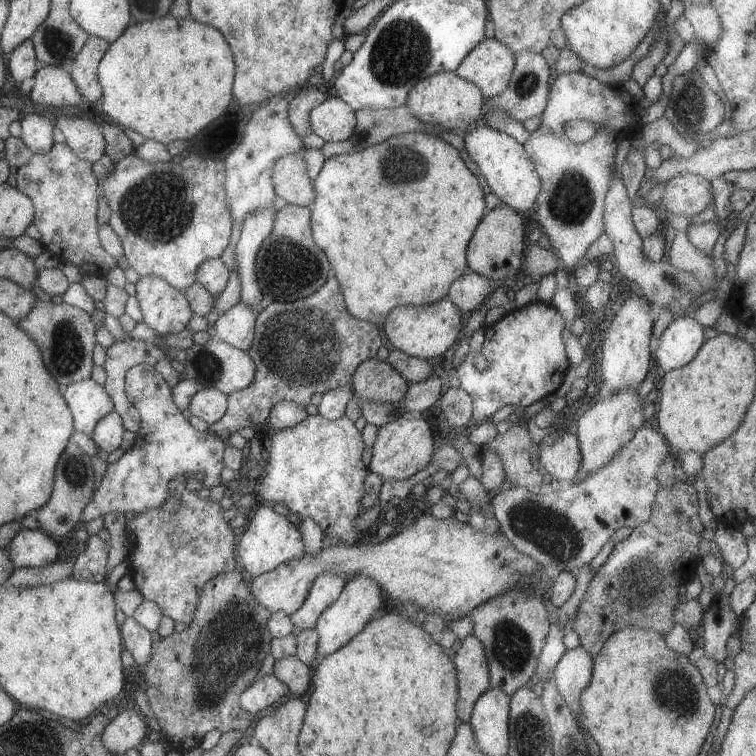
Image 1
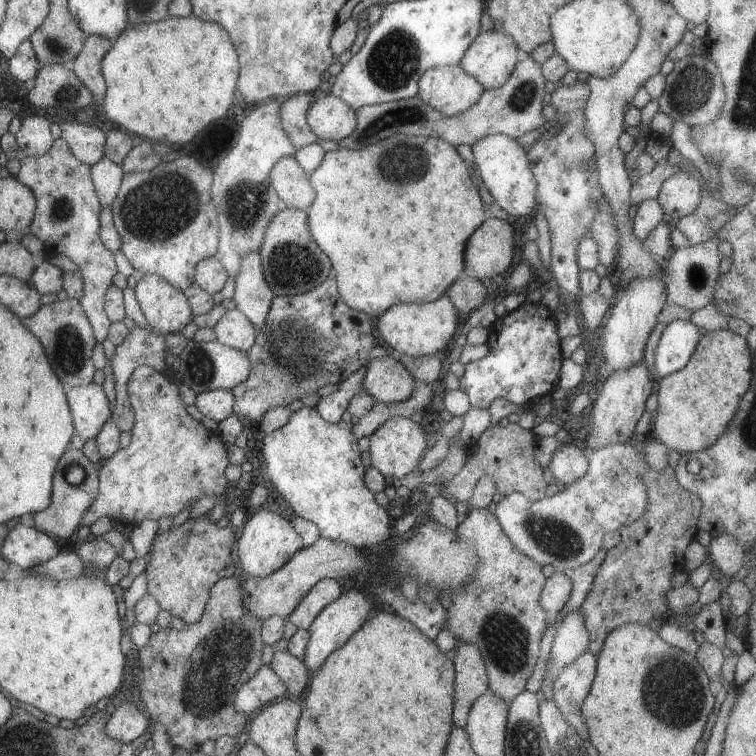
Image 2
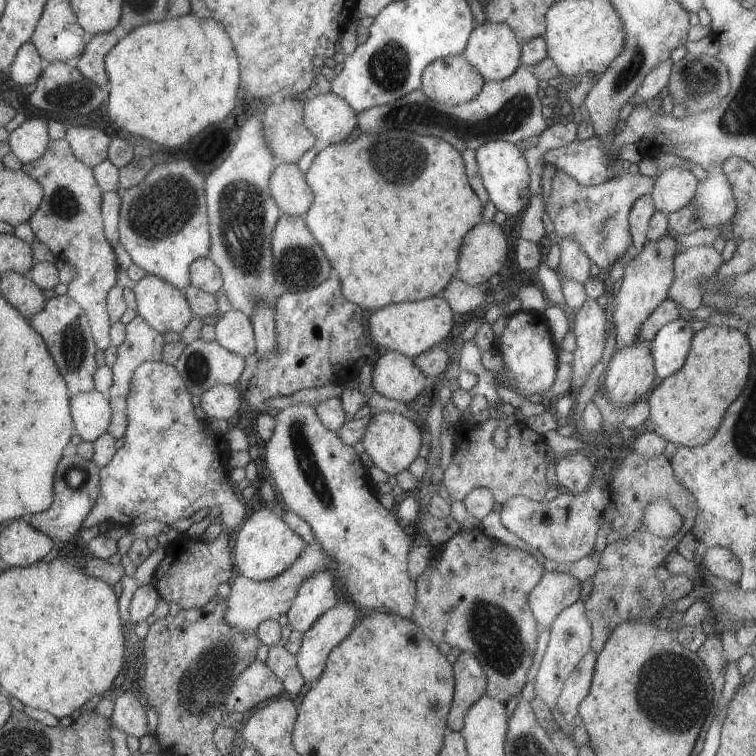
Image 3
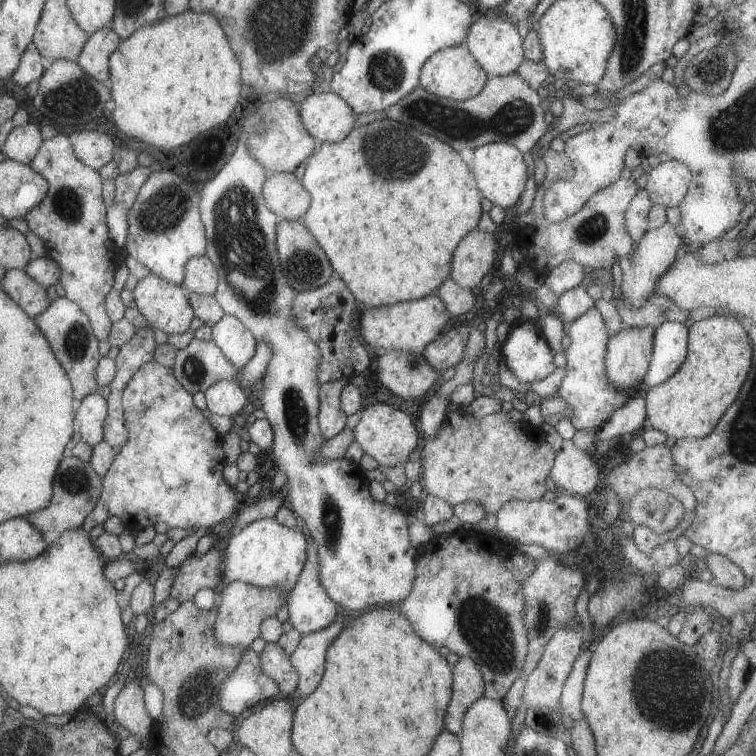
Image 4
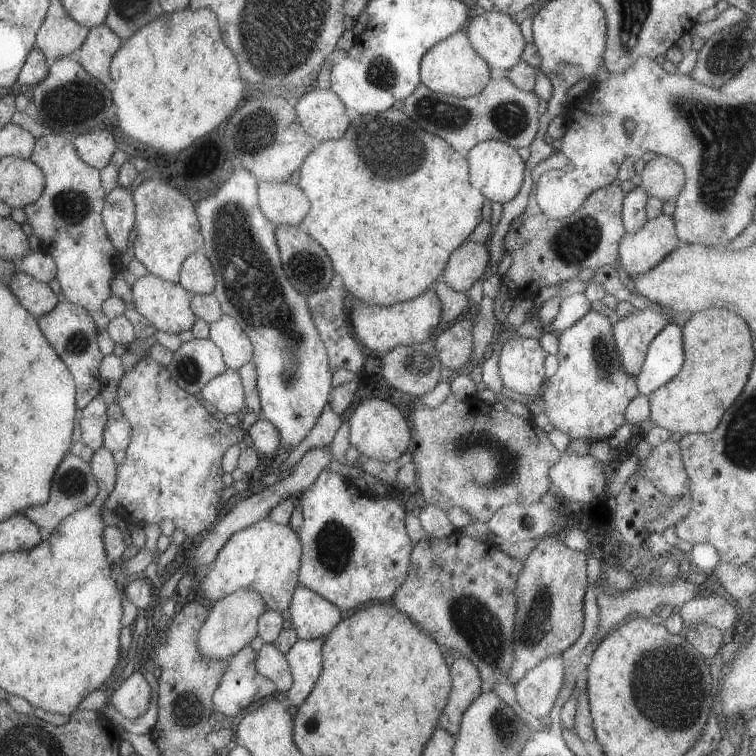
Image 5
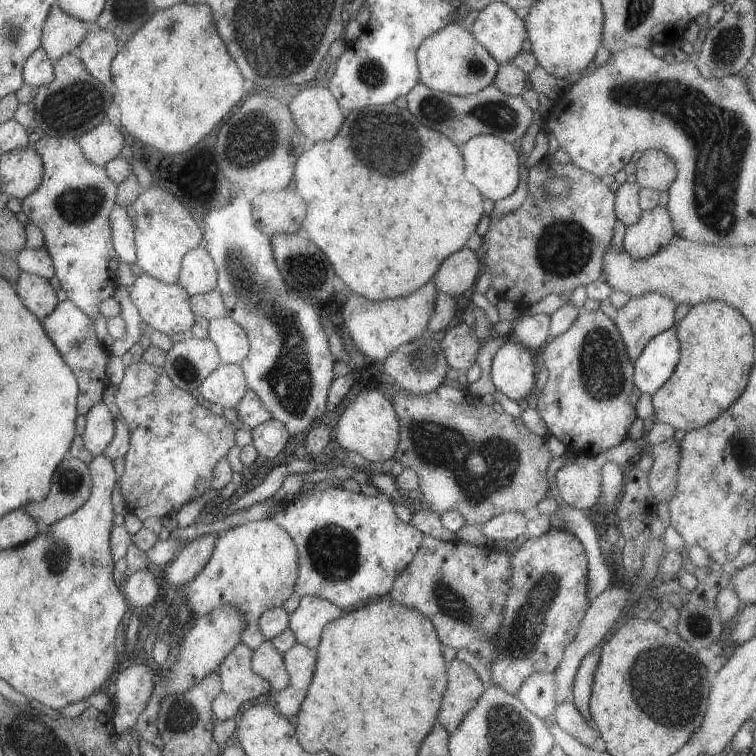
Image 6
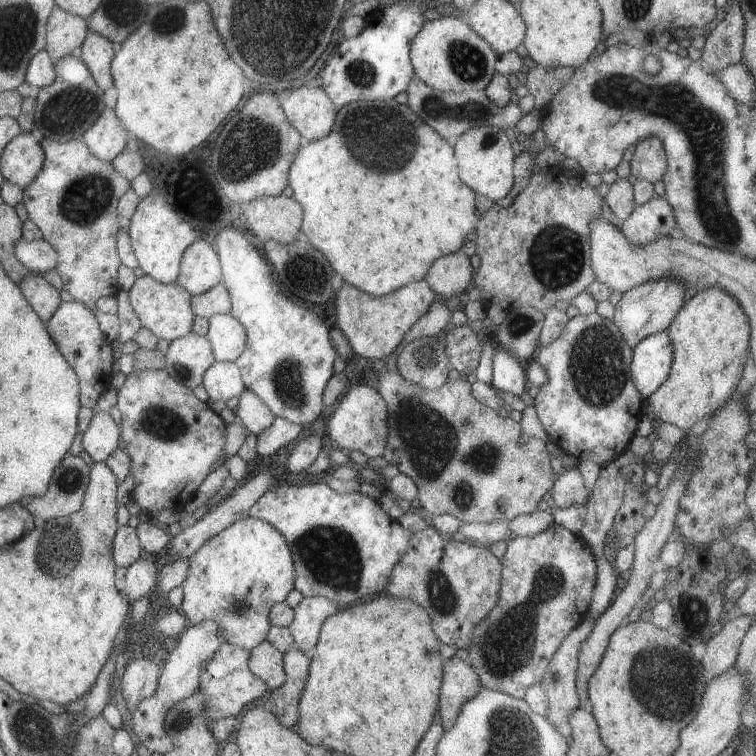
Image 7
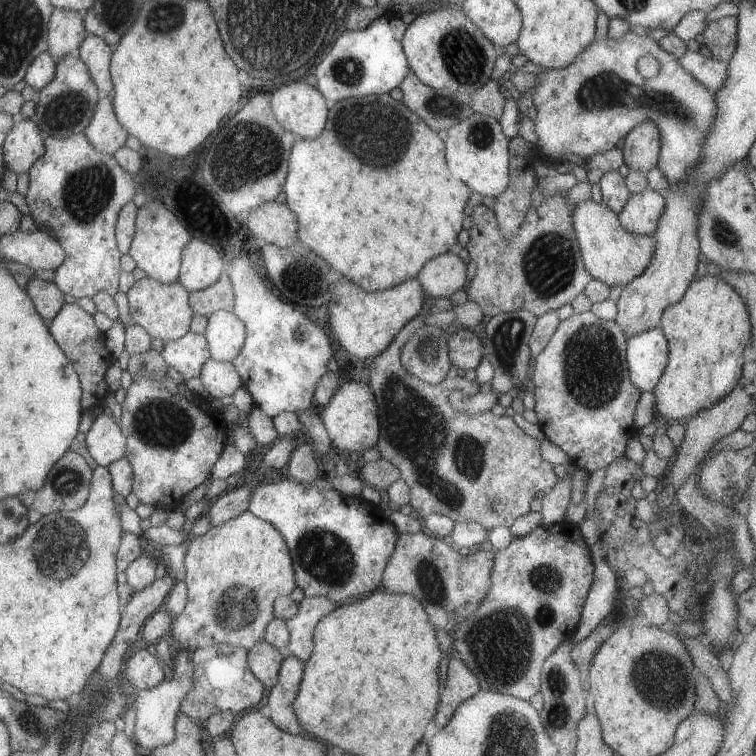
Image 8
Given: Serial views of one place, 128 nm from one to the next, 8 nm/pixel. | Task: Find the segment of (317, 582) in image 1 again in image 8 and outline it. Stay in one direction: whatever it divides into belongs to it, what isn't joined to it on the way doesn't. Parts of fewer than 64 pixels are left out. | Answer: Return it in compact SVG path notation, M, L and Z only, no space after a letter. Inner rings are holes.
M305 597L299 603L298 613L288 620L289 644L285 647L288 655L306 663L314 651L313 633L318 622L336 609L327 597Z

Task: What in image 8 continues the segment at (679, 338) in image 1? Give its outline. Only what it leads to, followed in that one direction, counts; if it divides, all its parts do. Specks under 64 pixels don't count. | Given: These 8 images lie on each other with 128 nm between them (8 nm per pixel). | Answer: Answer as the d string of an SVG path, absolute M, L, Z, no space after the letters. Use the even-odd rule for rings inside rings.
M660 327L627 338L627 362L634 386L653 392L669 362L669 345Z

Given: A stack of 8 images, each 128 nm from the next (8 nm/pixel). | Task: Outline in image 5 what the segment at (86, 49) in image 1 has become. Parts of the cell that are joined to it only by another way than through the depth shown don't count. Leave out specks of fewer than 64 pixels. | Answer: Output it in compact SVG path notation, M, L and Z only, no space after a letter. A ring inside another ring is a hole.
M100 25L89 29L84 44L80 47L80 55L77 61L104 86L112 92L116 82L112 80L110 65L113 56L123 45L124 41L108 26Z

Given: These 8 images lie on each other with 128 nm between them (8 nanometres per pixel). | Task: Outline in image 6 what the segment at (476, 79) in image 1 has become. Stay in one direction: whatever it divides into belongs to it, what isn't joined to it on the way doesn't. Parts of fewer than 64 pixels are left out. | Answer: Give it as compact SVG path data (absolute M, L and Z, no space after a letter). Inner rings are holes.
M503 2L488 4L469 29L498 64L512 62L527 38L526 23Z

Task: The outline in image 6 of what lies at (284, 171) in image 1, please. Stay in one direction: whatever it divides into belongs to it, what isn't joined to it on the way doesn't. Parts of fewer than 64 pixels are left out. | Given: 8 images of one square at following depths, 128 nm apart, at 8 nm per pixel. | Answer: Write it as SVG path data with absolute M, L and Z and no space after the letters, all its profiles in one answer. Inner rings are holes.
M286 187L278 192L262 192L251 199L252 214L258 228L273 234L294 234L302 227L308 204L297 189Z

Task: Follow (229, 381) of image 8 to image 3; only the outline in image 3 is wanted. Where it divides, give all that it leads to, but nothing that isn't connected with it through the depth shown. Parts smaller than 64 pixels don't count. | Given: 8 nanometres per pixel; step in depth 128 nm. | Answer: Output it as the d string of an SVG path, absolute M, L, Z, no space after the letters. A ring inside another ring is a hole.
M217 385L201 395L201 407L208 418L234 418L237 412L244 412L245 405L242 394L234 385Z

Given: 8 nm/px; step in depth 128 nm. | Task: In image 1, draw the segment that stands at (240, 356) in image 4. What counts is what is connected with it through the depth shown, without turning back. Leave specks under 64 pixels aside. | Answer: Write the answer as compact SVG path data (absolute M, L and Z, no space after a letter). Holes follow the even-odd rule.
M236 302L230 310L215 316L213 325L217 338L244 352L248 351L254 340L257 315L246 302Z

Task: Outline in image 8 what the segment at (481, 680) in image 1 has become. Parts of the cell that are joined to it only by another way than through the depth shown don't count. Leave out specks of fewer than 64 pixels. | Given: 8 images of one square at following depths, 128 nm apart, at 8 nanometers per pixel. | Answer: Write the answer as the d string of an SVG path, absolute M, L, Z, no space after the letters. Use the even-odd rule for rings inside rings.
M452 655L446 686L435 715L438 729L444 729L446 724L457 712L458 706L467 699L473 698L480 690L478 678L468 669L468 666L457 655Z

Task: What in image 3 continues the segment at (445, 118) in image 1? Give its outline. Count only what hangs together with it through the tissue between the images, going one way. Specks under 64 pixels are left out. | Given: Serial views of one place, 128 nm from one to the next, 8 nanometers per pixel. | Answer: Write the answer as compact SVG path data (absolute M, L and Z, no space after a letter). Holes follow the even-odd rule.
M462 54L438 58L426 66L421 77L426 97L446 105L472 101L484 84L482 74Z

